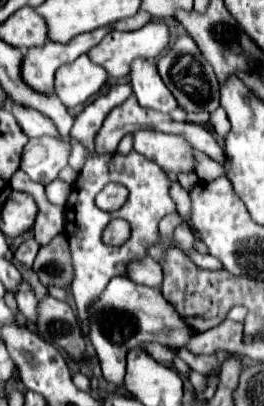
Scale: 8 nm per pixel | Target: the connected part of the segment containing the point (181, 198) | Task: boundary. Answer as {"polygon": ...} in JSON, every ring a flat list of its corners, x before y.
{"polygon":[[173,180,171,181,169,193,176,204,178,214,189,225,195,239,202,241,200,234,194,230,194,226,192,226,192,222,190,222,191,200,189,192,184,190,178,181]]}

